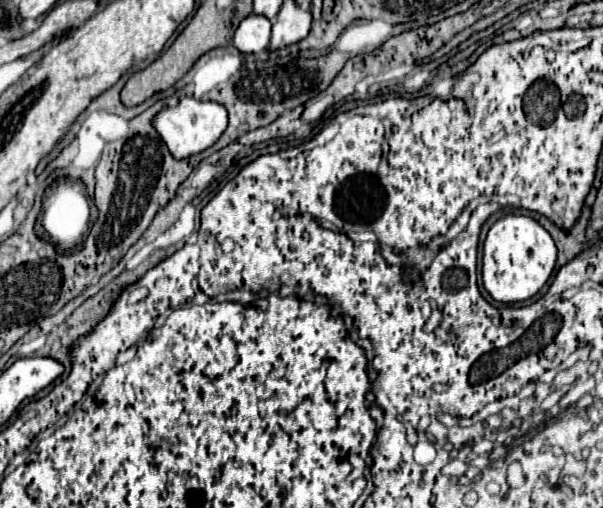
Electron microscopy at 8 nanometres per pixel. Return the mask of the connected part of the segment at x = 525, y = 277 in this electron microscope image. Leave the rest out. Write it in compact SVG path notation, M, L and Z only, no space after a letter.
M507 215L489 229L483 249L483 285L501 303L531 299L551 277L557 263L557 247L551 235L531 217Z

